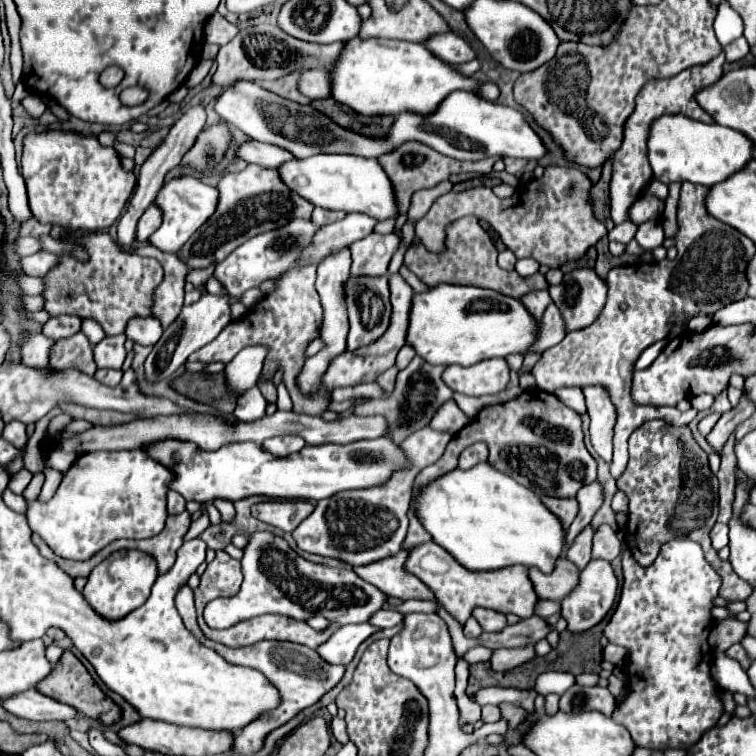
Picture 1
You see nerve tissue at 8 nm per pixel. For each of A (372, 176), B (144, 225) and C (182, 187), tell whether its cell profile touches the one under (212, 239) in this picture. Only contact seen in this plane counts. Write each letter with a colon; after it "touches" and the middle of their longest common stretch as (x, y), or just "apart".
A: touches (292, 189)
B: apart
C: touches (208, 219)

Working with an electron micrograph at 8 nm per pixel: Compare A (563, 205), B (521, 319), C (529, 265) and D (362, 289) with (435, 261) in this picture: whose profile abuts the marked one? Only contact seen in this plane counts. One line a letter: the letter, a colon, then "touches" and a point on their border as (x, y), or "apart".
A: touches (446, 235)
B: touches (477, 287)
C: touches (525, 276)
D: apart

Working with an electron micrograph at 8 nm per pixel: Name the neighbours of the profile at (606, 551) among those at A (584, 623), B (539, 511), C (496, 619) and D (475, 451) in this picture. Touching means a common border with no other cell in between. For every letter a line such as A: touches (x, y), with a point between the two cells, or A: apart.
A: touches (602, 558)
B: apart
C: apart
D: apart

